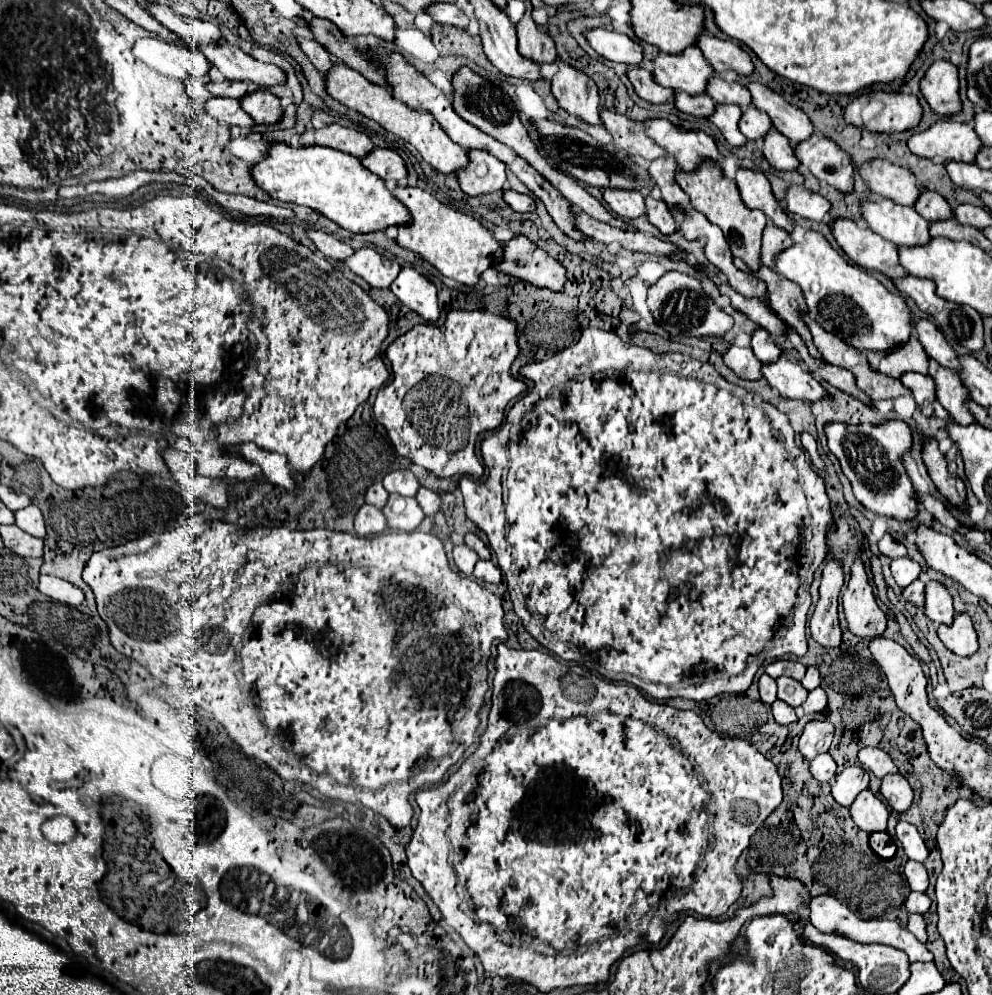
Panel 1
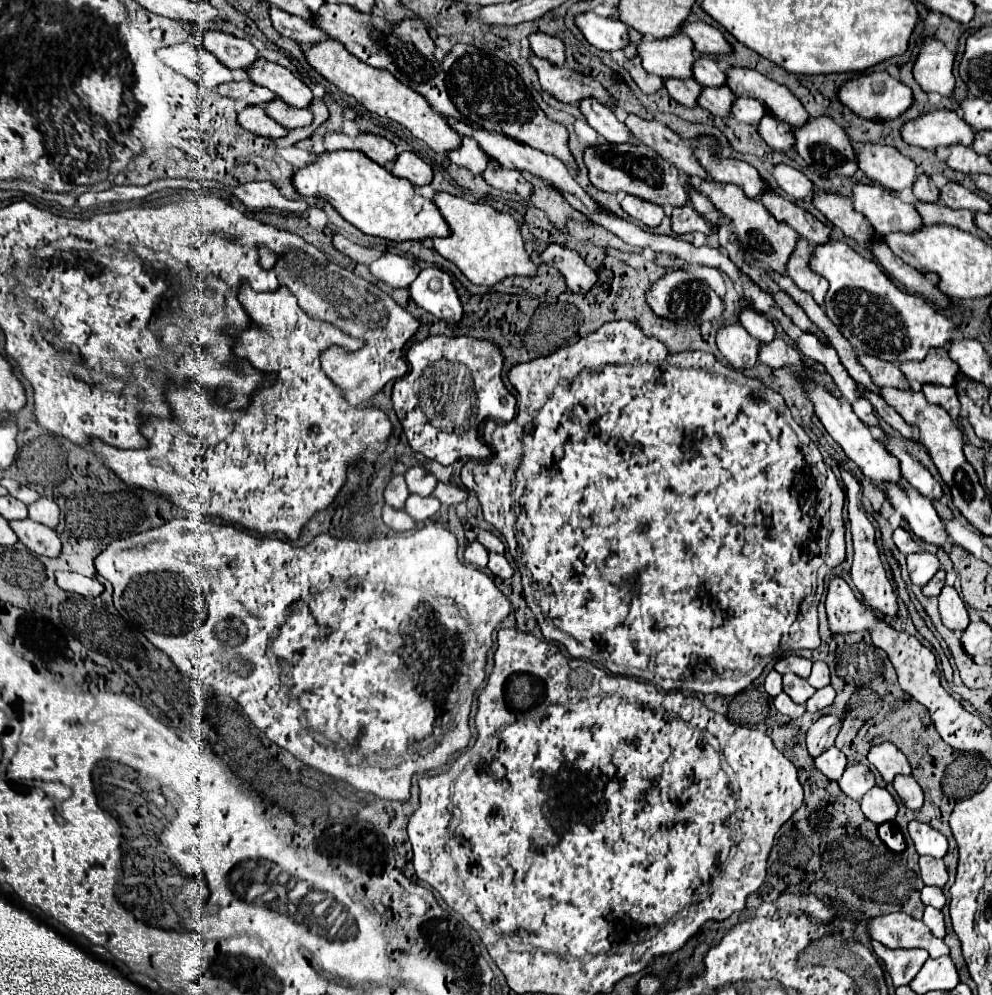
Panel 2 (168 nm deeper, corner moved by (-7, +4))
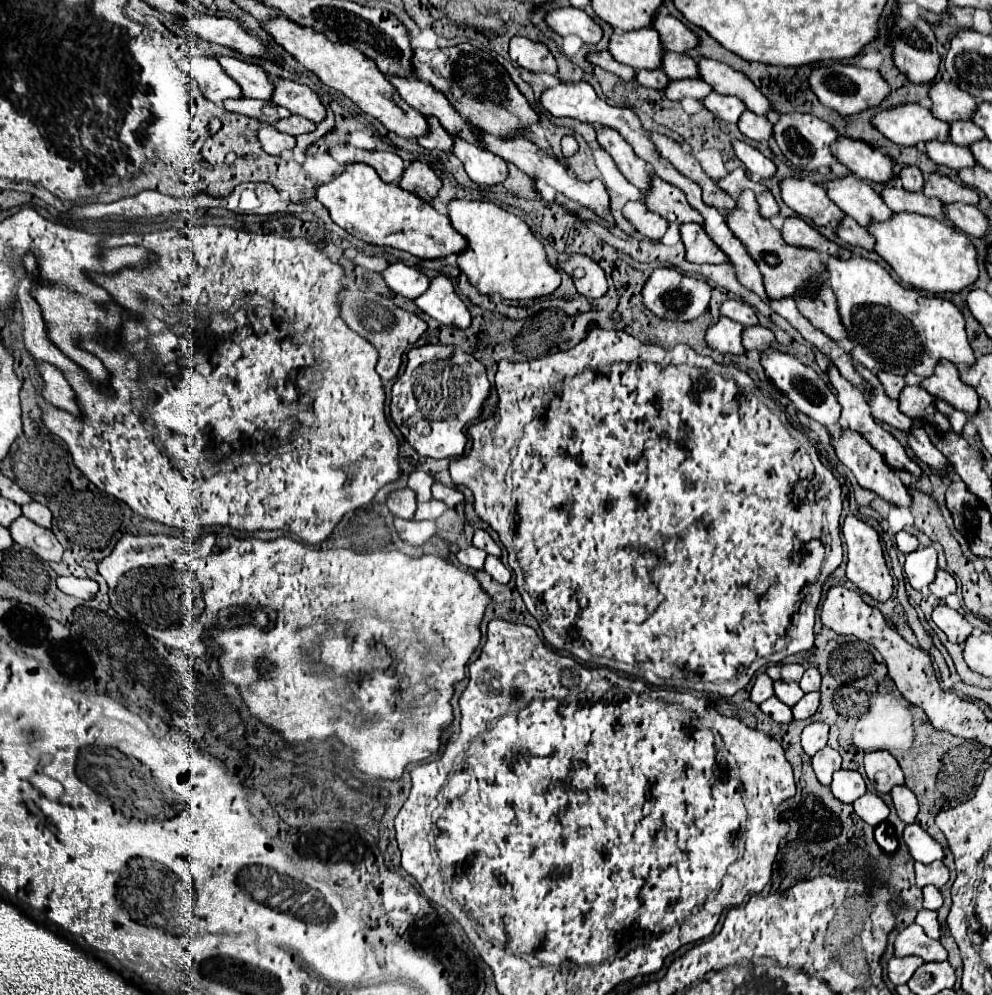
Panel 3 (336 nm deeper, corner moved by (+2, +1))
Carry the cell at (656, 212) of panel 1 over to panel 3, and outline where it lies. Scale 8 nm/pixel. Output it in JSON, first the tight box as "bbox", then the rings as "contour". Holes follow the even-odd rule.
{"bbox":[680,222,726,264],"contour":[[[696,222],[682,224],[680,236],[686,246],[686,258],[690,262],[696,262],[696,264],[726,262],[726,254],[722,254],[722,250],[718,250],[718,246],[714,246],[714,242],[710,242],[710,238],[706,238],[706,232],[702,230],[700,224],[696,224]]]}

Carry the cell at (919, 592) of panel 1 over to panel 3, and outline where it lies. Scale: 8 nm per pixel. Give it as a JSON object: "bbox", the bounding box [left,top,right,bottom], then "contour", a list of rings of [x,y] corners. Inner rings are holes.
{"bbox":[928,570,956,600],"contour":[[[938,570],[934,582],[928,586],[928,590],[930,590],[936,598],[942,600],[942,598],[946,598],[948,594],[954,594],[954,592],[956,592],[956,582],[954,582],[954,578],[952,578],[950,572]]]}

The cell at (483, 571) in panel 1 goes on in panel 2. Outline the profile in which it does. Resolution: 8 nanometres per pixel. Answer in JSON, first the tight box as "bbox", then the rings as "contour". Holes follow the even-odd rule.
{"bbox":[487,553,513,579],"contour":[[[491,553],[489,555],[489,565],[487,565],[487,569],[493,573],[493,575],[497,575],[497,577],[501,577],[501,579],[509,579],[509,577],[513,577],[513,567],[509,565],[509,561],[505,559],[505,555],[497,555],[497,553]]]}

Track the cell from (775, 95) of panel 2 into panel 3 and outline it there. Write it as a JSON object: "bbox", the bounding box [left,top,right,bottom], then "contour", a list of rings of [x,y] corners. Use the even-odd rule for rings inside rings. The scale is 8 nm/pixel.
{"bbox":[698,60,772,116],"contour":[[[702,60],[698,68],[702,80],[708,82],[718,94],[738,96],[748,110],[760,116],[768,116],[772,112],[770,100],[766,100],[766,96],[754,86],[754,82],[750,82],[750,78],[746,78],[746,74],[740,74],[738,70],[716,60]]]}

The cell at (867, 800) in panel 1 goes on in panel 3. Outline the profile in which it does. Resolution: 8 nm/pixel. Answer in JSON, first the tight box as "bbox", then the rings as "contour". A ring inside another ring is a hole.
{"bbox":[854,792,888,826],"contour":[[[866,792],[864,796],[860,796],[854,802],[854,812],[870,826],[878,826],[880,822],[884,822],[888,818],[888,806],[884,804],[884,800],[872,792]]]}

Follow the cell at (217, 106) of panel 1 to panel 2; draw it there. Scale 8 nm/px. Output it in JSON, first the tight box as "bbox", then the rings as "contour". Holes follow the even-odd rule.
{"bbox":[239,107,289,139],"contour":[[[245,107],[243,111],[239,111],[239,125],[255,135],[267,137],[267,139],[277,139],[277,137],[285,137],[289,131],[285,127],[281,127],[279,123],[275,123],[265,111],[263,107]]]}

